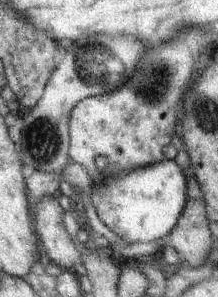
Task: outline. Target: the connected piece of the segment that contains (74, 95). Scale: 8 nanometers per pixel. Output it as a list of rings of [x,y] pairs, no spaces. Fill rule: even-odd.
[[[85,34],[77,42],[71,42],[65,58],[56,67],[48,82],[40,103],[35,108],[23,111],[23,134],[21,134],[21,158],[37,171],[59,173],[68,166],[69,122],[72,109],[86,97],[103,95],[111,90],[119,90],[129,78],[133,66],[143,56],[143,44],[133,36],[101,36],[101,34]],[[99,40],[99,44],[95,44]]]

